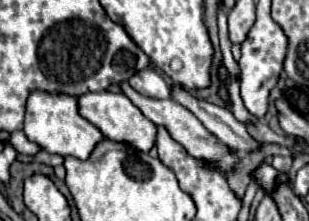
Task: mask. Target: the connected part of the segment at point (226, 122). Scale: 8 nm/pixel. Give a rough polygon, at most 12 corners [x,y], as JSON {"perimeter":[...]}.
{"perimeter":[[175,83],[171,99],[189,109],[231,149],[249,153],[261,143],[227,107],[207,103]]}

